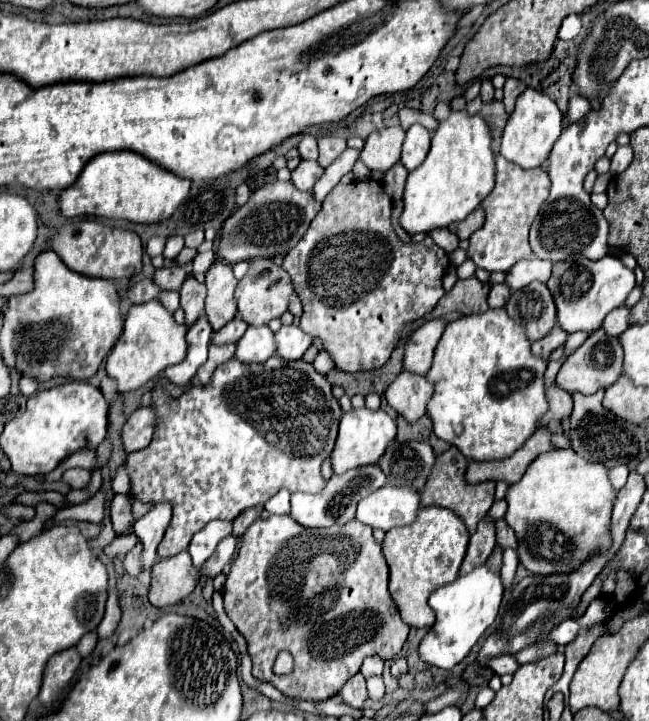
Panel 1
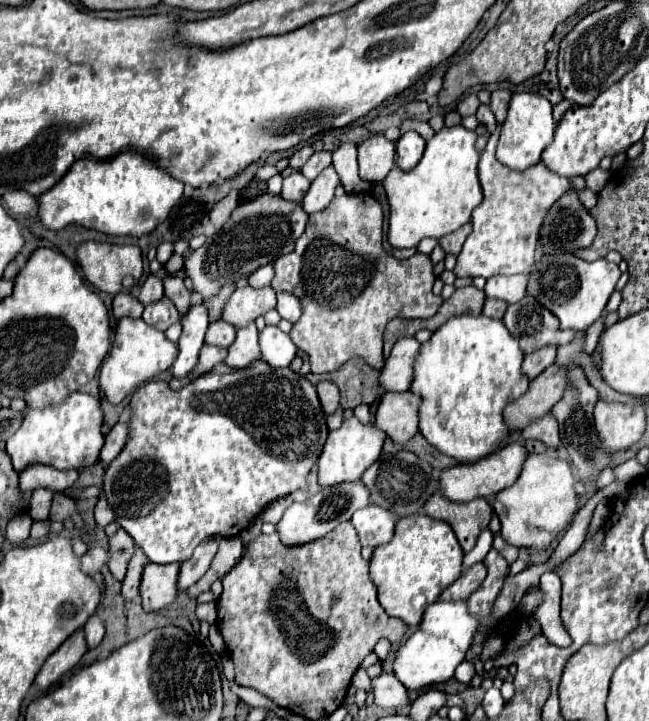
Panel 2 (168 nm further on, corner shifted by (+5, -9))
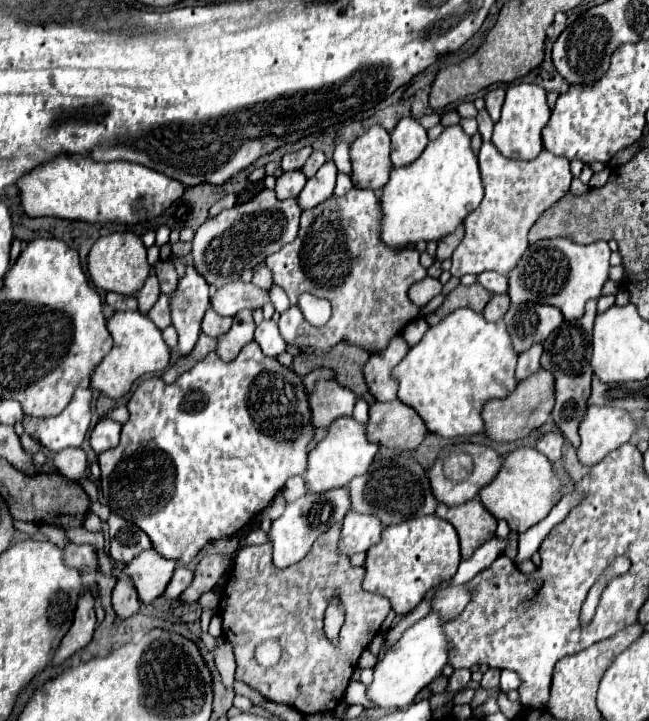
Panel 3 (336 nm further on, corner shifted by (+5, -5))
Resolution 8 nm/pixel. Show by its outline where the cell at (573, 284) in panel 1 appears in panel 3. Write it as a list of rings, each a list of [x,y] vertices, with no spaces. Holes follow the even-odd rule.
[[[568,238],[540,240],[526,250],[526,258],[508,274],[508,296],[514,304],[536,302],[560,308],[566,320],[580,320],[586,302],[602,296],[602,286],[610,278],[610,248],[608,242],[594,242],[588,246],[574,244]]]

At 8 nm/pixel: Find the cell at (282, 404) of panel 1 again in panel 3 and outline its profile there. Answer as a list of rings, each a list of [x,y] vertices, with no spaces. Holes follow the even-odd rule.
[[[250,342],[248,346],[244,346],[242,352],[238,354],[238,358],[234,358],[232,362],[224,362],[224,360],[220,360],[220,356],[216,352],[210,352],[202,362],[198,362],[192,370],[182,374],[170,386],[164,384],[162,378],[148,378],[148,380],[140,382],[140,386],[128,400],[128,410],[130,410],[130,418],[122,426],[120,444],[98,456],[100,470],[102,470],[100,486],[102,486],[102,494],[104,494],[110,510],[128,522],[134,522],[142,532],[146,532],[152,542],[152,548],[164,558],[172,558],[172,560],[188,564],[208,542],[238,534],[244,526],[248,526],[262,512],[262,508],[266,508],[272,502],[272,498],[282,490],[282,486],[286,484],[286,480],[290,476],[304,474],[306,466],[308,466],[308,444],[314,438],[314,426],[312,426],[312,412],[310,412],[308,394],[302,384],[302,378],[298,374],[294,374],[290,368],[282,366],[278,360],[266,358],[256,342]],[[264,406],[266,408],[274,406],[274,410],[264,410],[264,414],[260,418],[260,410]]]

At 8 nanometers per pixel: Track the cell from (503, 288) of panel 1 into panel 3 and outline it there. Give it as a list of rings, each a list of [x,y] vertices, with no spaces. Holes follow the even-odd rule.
[[[494,294],[494,296],[490,298],[490,302],[486,304],[486,308],[484,308],[484,318],[486,318],[488,322],[498,322],[500,318],[504,318],[508,306],[510,306],[508,294]]]

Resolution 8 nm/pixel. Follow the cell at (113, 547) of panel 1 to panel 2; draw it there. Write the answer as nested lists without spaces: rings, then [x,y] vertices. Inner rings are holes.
[[[88,548],[88,552],[80,558],[80,568],[84,570],[84,574],[92,576],[96,572],[100,572],[100,568],[108,562],[108,552],[104,548]]]

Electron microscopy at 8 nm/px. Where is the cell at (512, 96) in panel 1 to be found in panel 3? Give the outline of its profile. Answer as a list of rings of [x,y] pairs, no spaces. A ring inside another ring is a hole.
[[[502,88],[490,90],[490,92],[486,94],[486,110],[490,112],[490,118],[492,118],[494,122],[500,120],[502,104],[504,104],[504,90],[502,90]]]

